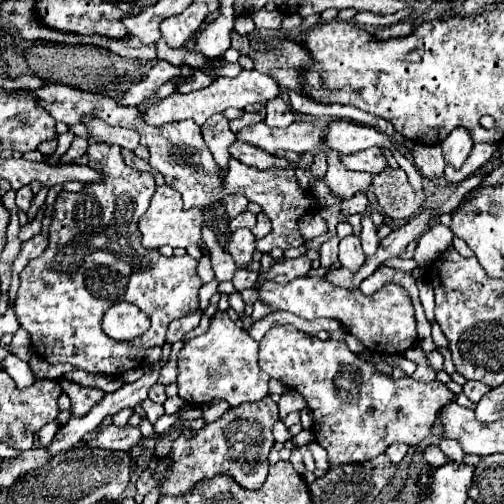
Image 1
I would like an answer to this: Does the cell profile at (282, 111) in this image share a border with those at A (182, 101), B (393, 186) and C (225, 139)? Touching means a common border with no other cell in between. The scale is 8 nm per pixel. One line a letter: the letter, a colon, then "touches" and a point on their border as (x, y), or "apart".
A: touches (273, 98)
B: apart
C: apart

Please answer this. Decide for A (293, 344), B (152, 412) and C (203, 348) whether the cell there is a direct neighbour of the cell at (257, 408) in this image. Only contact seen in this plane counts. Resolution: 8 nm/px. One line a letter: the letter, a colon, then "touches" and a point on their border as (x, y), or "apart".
A: apart
B: apart
C: touches (250, 401)

